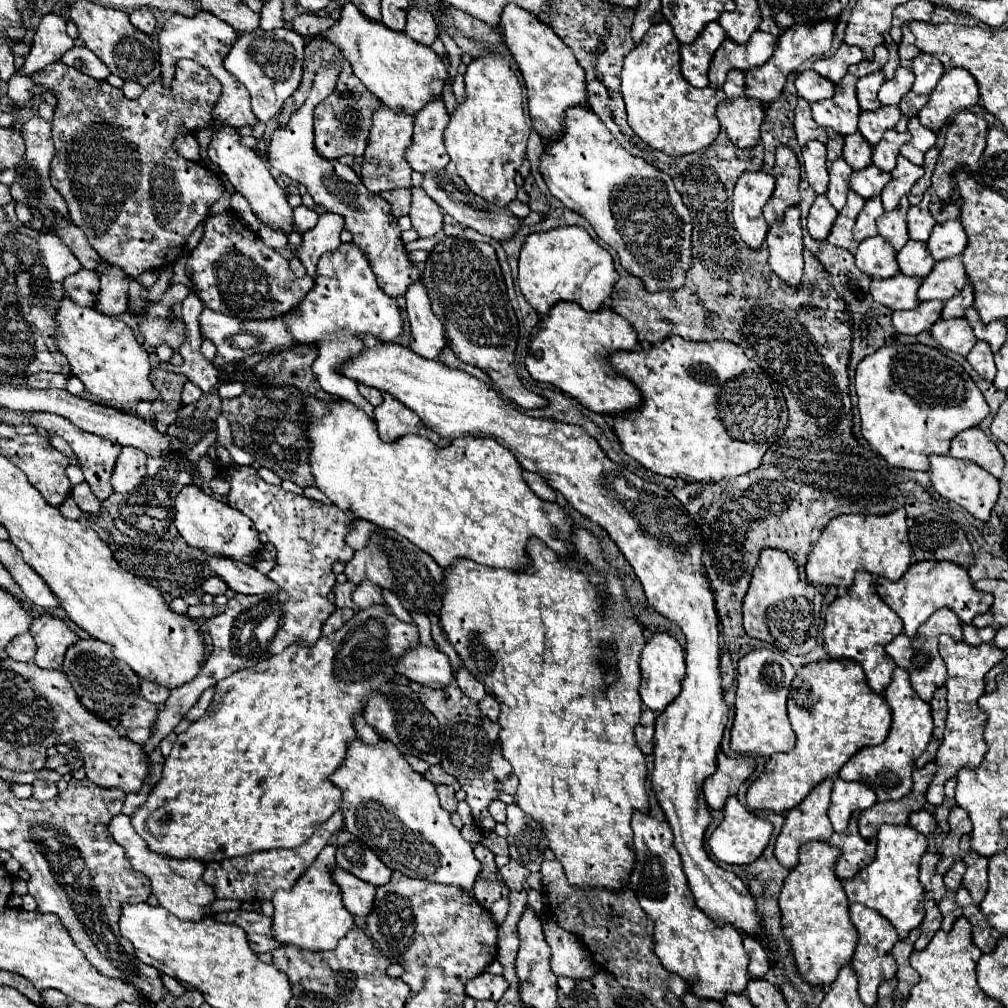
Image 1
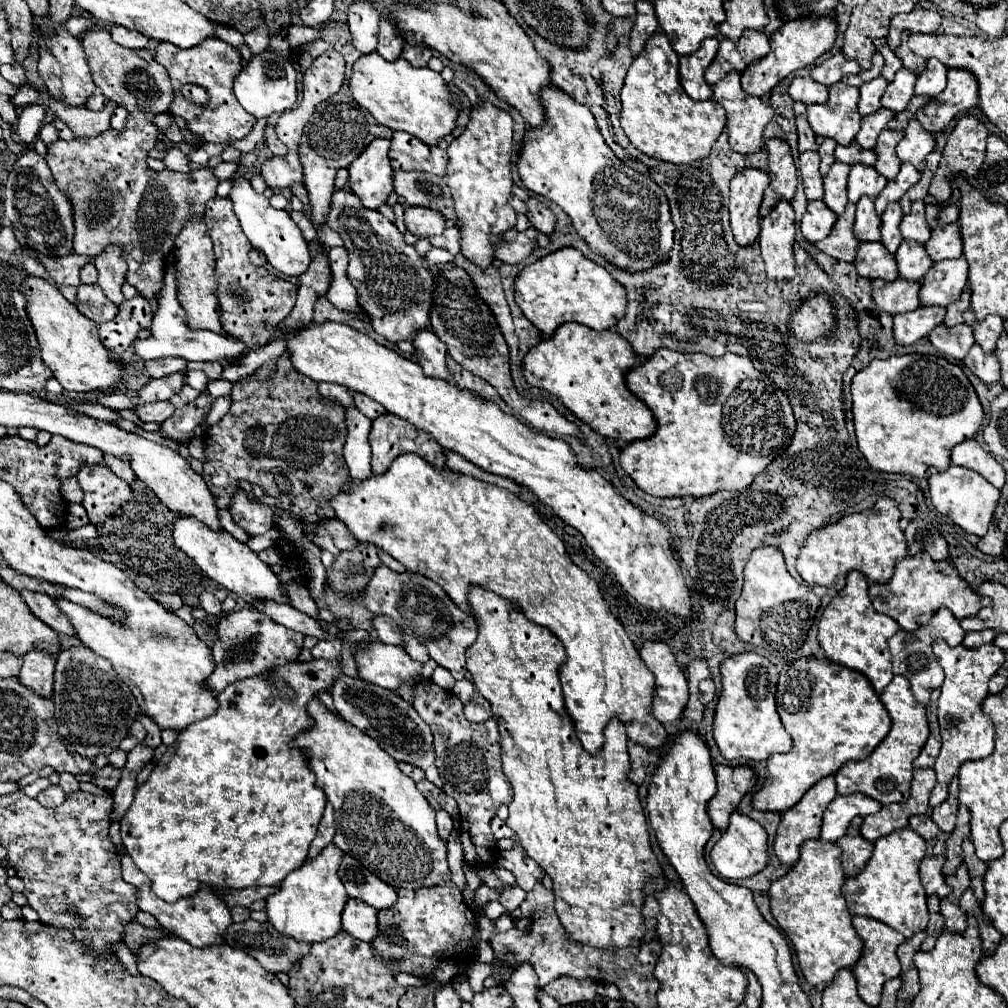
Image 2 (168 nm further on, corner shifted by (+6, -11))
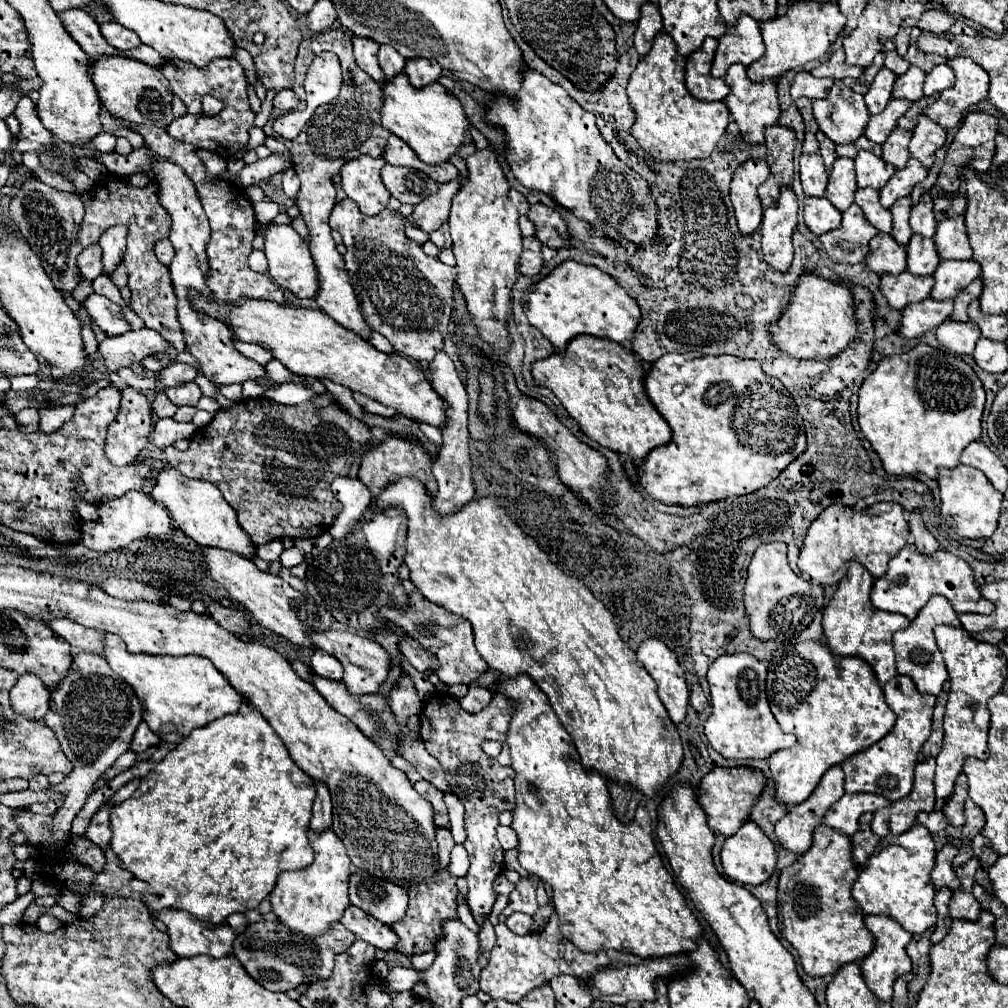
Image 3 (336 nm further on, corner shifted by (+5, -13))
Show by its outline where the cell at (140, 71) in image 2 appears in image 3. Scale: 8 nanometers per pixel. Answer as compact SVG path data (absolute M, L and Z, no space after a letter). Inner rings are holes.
M104 56L104 60L92 62L92 82L102 104L114 116L136 124L156 124L160 128L166 128L174 120L172 90L158 68L148 68L148 64L140 64L138 60L128 60L124 56Z

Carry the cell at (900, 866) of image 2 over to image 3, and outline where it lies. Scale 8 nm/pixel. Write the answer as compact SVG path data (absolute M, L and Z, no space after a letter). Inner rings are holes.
M914 824L900 836L886 836L870 856L864 870L860 870L854 882L852 896L864 910L864 914L888 914L894 916L908 932L920 934L936 924L934 908L934 884L930 872L934 870L936 850L932 834L922 826Z

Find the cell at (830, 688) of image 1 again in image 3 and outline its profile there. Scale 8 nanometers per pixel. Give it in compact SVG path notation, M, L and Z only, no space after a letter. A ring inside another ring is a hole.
M822 642L778 644L768 662L766 694L780 728L798 738L792 748L774 752L768 758L776 782L776 800L788 806L804 802L830 766L882 740L896 722L872 666L858 656L836 656ZM784 686L796 686L794 694L778 694Z

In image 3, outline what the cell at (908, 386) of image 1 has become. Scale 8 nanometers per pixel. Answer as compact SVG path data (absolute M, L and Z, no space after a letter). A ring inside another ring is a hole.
M918 344L910 352L884 358L878 368L864 380L860 388L858 422L872 448L878 452L884 470L890 474L914 474L922 472L926 464L956 468L960 464L960 452L982 434L982 412L986 392L972 370L960 356L928 344Z

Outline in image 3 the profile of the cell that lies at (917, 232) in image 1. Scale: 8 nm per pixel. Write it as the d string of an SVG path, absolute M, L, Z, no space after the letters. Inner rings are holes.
M924 194L920 196L920 202L916 206L912 206L912 214L910 214L910 228L914 230L914 234L922 234L926 238L932 238L936 234L936 218L932 212L932 196Z

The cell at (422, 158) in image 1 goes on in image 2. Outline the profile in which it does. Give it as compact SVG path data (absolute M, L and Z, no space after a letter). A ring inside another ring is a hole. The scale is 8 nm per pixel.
M393 132L389 150L393 170L421 170L443 176L447 164L447 152L439 146L429 146L407 132Z

